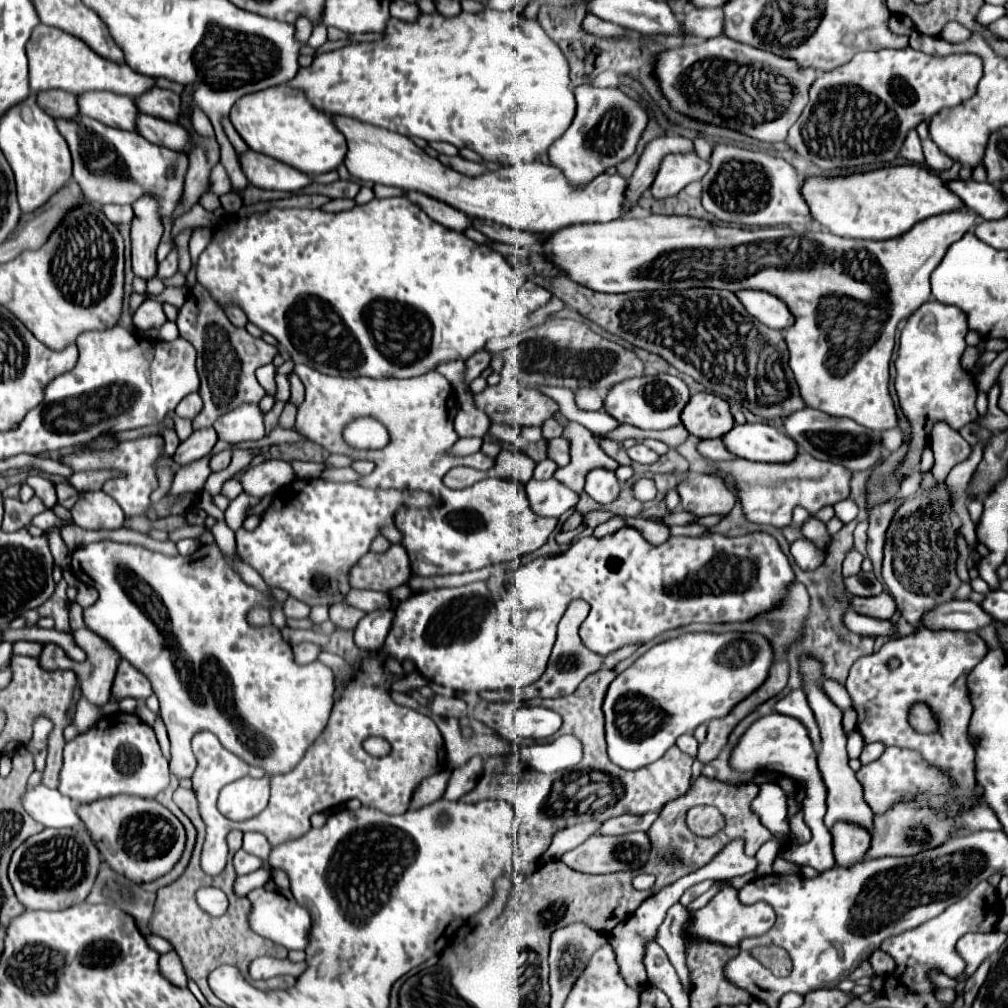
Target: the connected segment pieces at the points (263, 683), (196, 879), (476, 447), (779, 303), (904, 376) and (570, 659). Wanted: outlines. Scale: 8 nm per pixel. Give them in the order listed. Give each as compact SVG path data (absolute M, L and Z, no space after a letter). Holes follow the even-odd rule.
M98 541L72 551L70 567L82 583L96 585L100 593L98 601L84 609L86 627L110 641L122 659L134 663L150 677L152 689L160 699L160 715L168 727L170 773L178 779L192 777L196 769L190 735L200 731L214 733L230 753L254 767L262 767L268 777L292 771L324 731L332 711L332 669L318 660L298 665L280 629L274 625L252 627L246 621L252 605L266 603L266 597L240 579L218 545L202 545L189 557L166 557L140 545ZM222 561L226 567L220 565Z
M182 787L176 789L174 793L174 803L182 809L182 813L192 821L192 825L196 827L196 845L194 845L194 851L192 851L192 859L188 863L188 867L184 869L184 873L170 885L158 889L156 893L156 903L154 903L154 913L152 913L152 919L148 921L148 929L154 933L154 935L160 935L162 939L170 941L174 951L180 955L182 963L184 963L184 969L188 969L188 977L194 979L200 987L200 991L204 993L204 997L208 999L210 1005L216 1005L220 1007L222 1001L210 991L208 987L208 975L210 971L214 971L216 967L220 965L234 965L234 967L240 967L240 973L258 989L284 989L284 983L288 983L288 987L292 987L296 983L296 977L292 975L280 975L280 977L272 977L268 981L252 981L250 975L248 975L248 965L252 959L260 957L260 955L270 955L270 957L278 957L278 959L286 959L288 955L288 949L282 947L282 945L276 945L260 935L256 935L250 927L248 927L248 911L250 911L250 903L246 901L246 897L236 897L234 891L232 891L232 885L234 885L234 879L236 879L236 871L232 867L232 855L242 847L242 833L240 831L230 831L226 841L228 841L228 865L224 867L224 871L220 875L210 877L202 871L200 867L200 851L202 851L202 841L204 841L204 823L198 815L198 803L196 803L196 797L194 797L194 791L186 791ZM204 885L216 885L218 889L222 889L230 901L228 905L228 911L214 919L210 915L206 915L198 905L196 905L196 899L194 899L194 893L196 889L204 887Z
M458 439L454 443L454 447L450 449L452 455L472 455L472 453L478 453L480 451L480 445L482 445L482 439Z
M746 289L746 291L738 291L736 297L754 319L758 319L770 329L782 331L784 327L788 327L788 323L792 323L792 313L788 311L786 303L772 293Z
M936 299L926 301L920 309L916 309L908 317L902 329L898 359L894 361L896 395L902 413L910 423L908 451L894 471L902 479L906 479L920 463L924 447L930 445L932 427L938 421L944 421L952 429L960 431L962 427L966 427L978 417L978 411L974 407L976 403L974 379L966 375L960 367L960 359L966 349L966 341L964 341L966 333L968 333L968 325L964 311L952 305L944 305Z
M581 599L572 601L567 607L564 617L560 619L558 623L558 639L556 639L556 645L552 649L552 655L550 655L550 661L548 661L548 667L544 671L544 675L522 689L522 697L524 699L532 699L532 697L564 697L564 695L570 695L572 691L576 691L576 687L580 685L582 679L586 679L590 673L598 671L598 669L604 669L604 667L616 667L618 661L630 657L638 645L626 645L610 655L598 655L598 653L592 653L588 647L584 647L582 639L579 636L579 628L582 622L586 619L589 613L589 605Z

